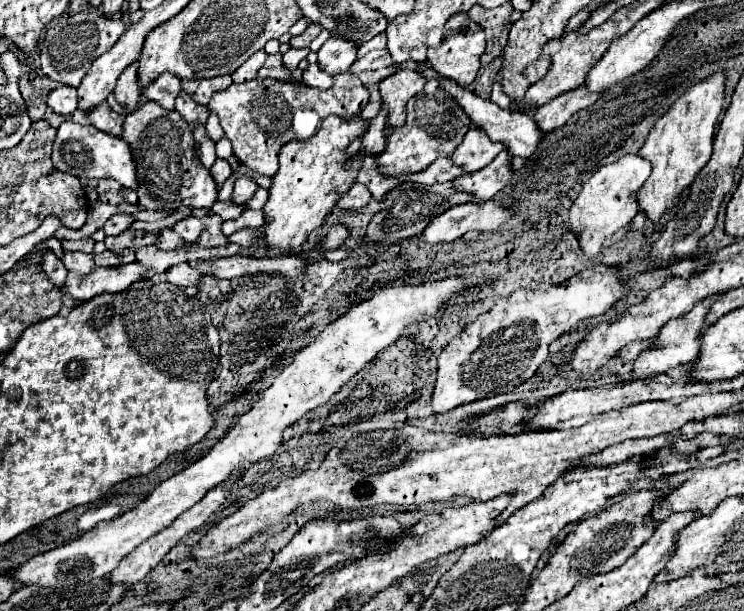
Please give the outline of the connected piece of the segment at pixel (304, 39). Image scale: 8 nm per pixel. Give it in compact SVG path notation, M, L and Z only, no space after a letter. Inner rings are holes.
M312 23L302 35L292 37L292 39L290 39L290 45L292 45L292 47L308 47L308 45L320 35L320 31L322 31L322 25L320 25L320 23Z

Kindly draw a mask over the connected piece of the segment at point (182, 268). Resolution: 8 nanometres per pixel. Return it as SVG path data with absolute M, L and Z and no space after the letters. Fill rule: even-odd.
M178 263L174 267L170 267L166 273L164 273L166 281L172 283L172 285L180 285L180 287L196 287L198 285L198 277L200 273L196 269L192 269L188 263Z

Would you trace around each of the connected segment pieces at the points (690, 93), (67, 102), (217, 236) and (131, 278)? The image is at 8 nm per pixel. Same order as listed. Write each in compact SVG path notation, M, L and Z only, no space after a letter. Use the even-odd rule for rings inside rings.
M716 71L700 79L700 83L690 85L654 123L644 147L640 149L640 155L652 163L652 173L638 193L638 203L656 225L660 223L662 213L678 201L680 191L694 181L696 173L712 155L712 139L718 125L718 115L724 107L724 83L726 71Z
M60 85L48 95L48 107L52 107L60 115L70 115L72 111L78 109L78 95L74 87Z
M217 214L205 216L201 219L204 231L198 239L200 247L220 247L228 243L228 237L222 233L222 220ZM210 225L210 227L208 227Z
M136 261L118 265L118 267L96 267L94 271L86 273L86 275L78 273L78 271L68 271L62 291L66 295L70 295L72 299L88 301L94 295L100 295L106 291L120 293L130 283L138 281L142 275L144 275L144 269Z

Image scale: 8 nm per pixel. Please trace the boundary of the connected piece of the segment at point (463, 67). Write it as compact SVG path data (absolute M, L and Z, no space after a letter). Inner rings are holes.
M458 13L448 19L448 23L444 26L442 43L438 49L432 49L432 53L428 55L428 61L430 61L430 65L434 65L434 69L442 77L456 81L460 87L466 87L474 81L474 77L480 69L480 55L484 53L484 47L486 47L484 29L476 21L472 21L468 17L468 13Z

